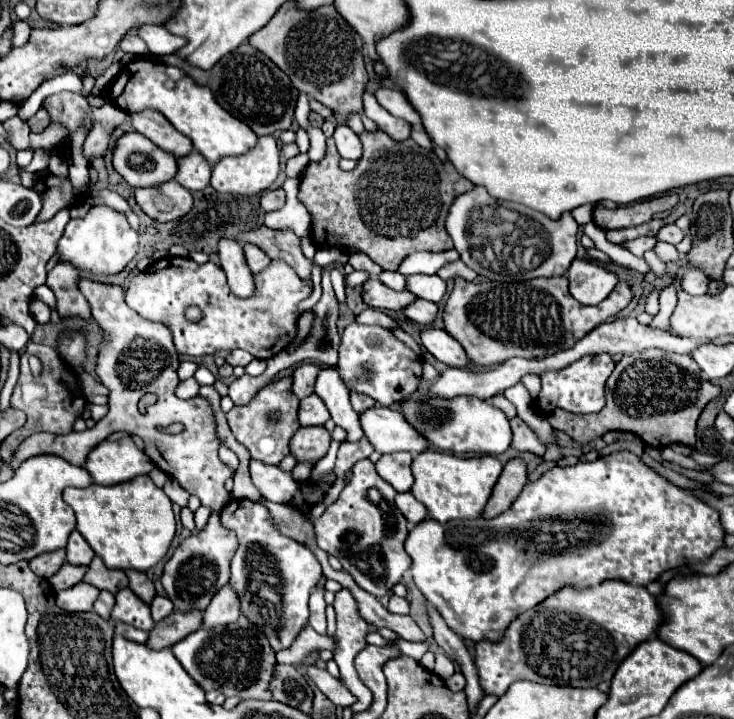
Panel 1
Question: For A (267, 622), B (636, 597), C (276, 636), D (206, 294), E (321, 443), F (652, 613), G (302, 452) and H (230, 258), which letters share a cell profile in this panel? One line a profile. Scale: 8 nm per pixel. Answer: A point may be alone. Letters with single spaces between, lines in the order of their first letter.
A C
B F
D
E G
H

